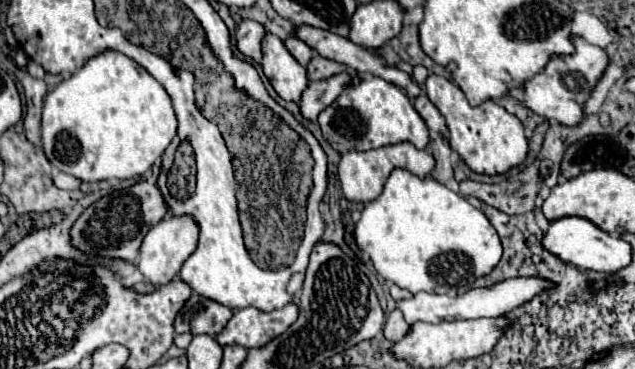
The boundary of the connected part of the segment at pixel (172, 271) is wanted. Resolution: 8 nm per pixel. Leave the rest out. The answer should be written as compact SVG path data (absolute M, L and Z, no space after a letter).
M167 214L157 226L153 226L147 232L147 236L141 244L141 254L139 254L139 266L137 268L141 270L143 276L147 276L151 280L153 286L167 284L179 274L183 262L195 252L197 238L199 238L199 226L195 222L195 218L191 218L191 216L179 216L177 218L173 214Z

